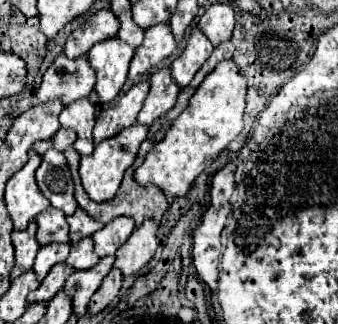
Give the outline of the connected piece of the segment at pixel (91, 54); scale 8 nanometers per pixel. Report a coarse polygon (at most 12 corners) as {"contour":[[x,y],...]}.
{"contour":[[118,39],[88,51],[100,103],[112,103],[126,83],[134,49]]}

